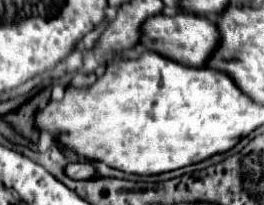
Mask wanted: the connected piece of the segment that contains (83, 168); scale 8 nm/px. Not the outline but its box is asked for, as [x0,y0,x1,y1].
[64,162,94,180]

